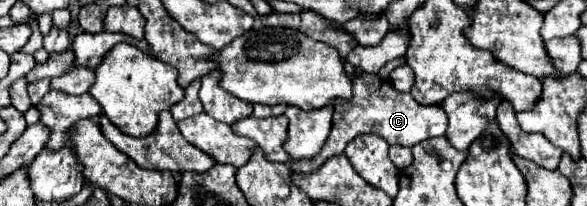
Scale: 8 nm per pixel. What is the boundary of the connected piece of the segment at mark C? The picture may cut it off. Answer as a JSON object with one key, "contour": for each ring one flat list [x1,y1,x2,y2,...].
{"contour":[[344,62,344,72,348,74,352,82,352,98,336,98,334,102,334,120,332,120,332,132,322,146,322,150,314,158,304,160,290,160,292,170,300,172,312,172,320,164,324,164,328,158,342,154,346,144,354,140,360,134,378,134,382,136,390,146,414,146,426,138,432,136,444,136,444,130,448,126,448,118,440,106,420,106,410,92,398,92,388,80,382,80,376,74,356,72,356,68,350,62]]}

